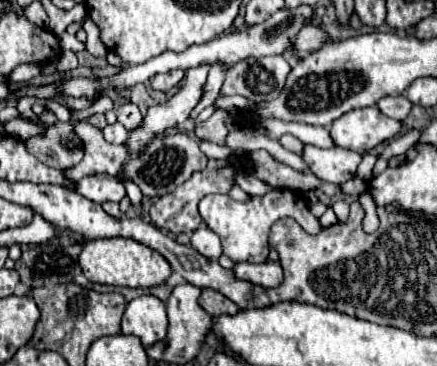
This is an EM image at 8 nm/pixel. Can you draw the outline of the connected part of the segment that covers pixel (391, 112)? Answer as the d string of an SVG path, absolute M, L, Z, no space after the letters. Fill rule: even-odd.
M400 95L400 97L382 97L382 99L376 103L376 107L378 107L384 115L388 115L388 117L392 117L392 119L396 119L396 121L402 121L402 119L410 113L412 103L410 103L404 95Z

